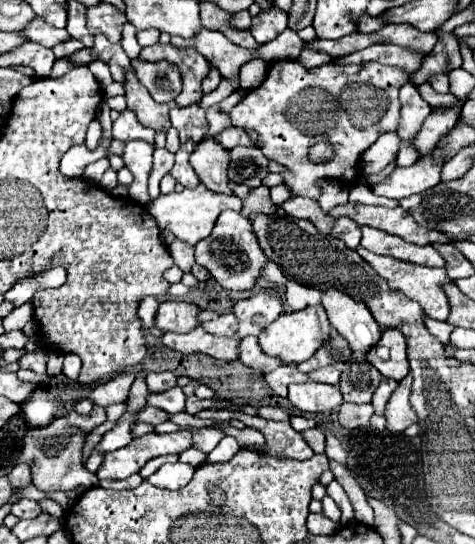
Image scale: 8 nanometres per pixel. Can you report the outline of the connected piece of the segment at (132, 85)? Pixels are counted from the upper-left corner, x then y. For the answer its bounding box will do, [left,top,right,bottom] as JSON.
[125,69,175,131]

